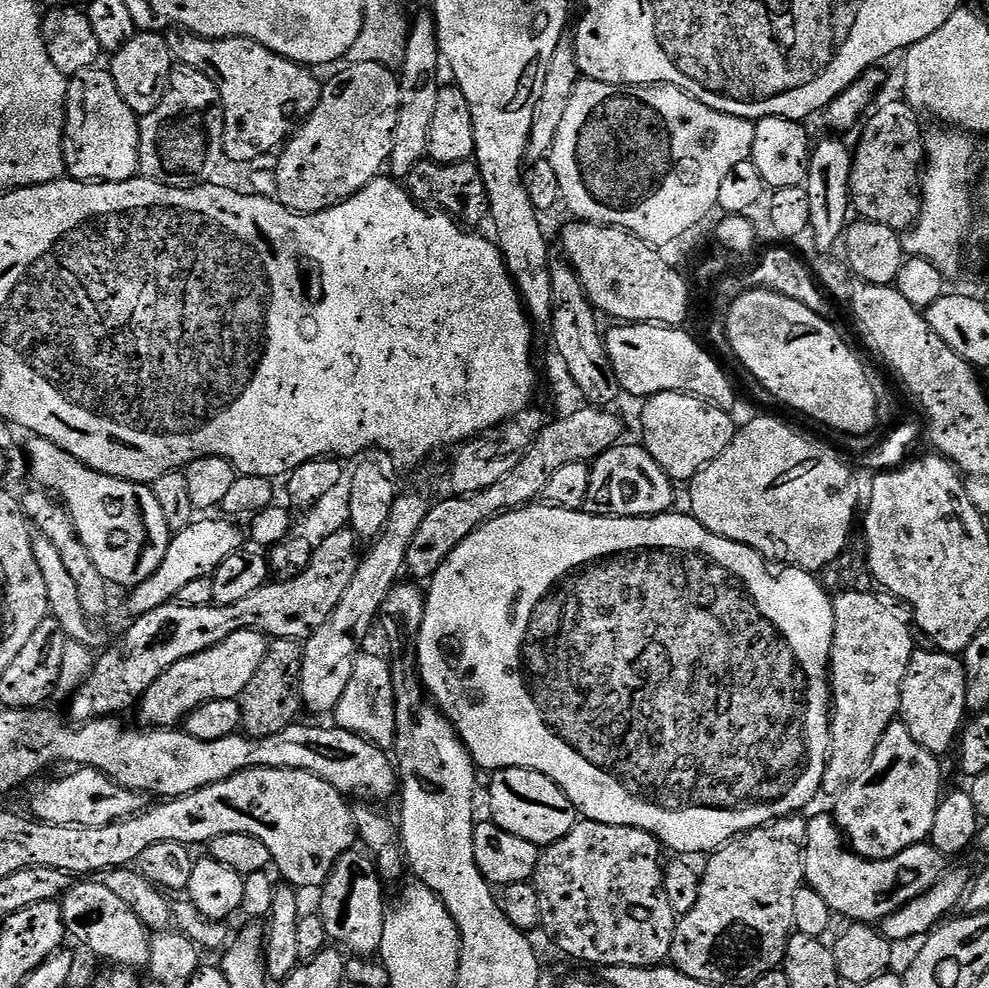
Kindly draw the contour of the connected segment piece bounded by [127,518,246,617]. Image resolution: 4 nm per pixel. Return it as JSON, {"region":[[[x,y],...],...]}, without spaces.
{"region":[[[193,519],[192,524],[186,526],[186,530],[175,533],[169,539],[166,558],[162,558],[162,566],[158,566],[158,570],[154,570],[154,574],[150,574],[146,582],[142,582],[127,593],[128,608],[132,611],[133,617],[146,614],[150,610],[158,610],[158,606],[163,604],[173,603],[179,597],[182,586],[194,582],[194,578],[211,577],[216,567],[226,562],[226,558],[230,558],[230,554],[240,551],[246,536],[232,525],[235,523],[231,519],[200,519]]]}

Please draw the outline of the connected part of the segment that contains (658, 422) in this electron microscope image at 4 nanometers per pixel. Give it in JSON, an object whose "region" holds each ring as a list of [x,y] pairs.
{"region":[[[660,392],[647,397],[640,412],[640,428],[644,431],[642,447],[662,466],[669,480],[690,482],[699,472],[735,438],[738,424],[732,421],[732,412],[702,400],[688,392]]]}

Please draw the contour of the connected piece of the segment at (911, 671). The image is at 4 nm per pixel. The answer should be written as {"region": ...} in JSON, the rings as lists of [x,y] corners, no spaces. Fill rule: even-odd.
{"region":[[[915,649],[903,679],[899,719],[924,749],[942,756],[955,745],[962,730],[968,707],[963,661],[953,653]]]}

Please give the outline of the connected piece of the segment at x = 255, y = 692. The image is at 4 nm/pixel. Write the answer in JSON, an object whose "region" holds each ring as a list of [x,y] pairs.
{"region":[[[272,640],[266,650],[266,658],[262,658],[262,666],[258,666],[258,674],[250,678],[250,686],[238,698],[242,710],[242,728],[254,740],[270,738],[270,734],[278,734],[286,730],[286,726],[297,723],[299,712],[302,712],[300,698],[300,675],[302,674],[302,654],[304,649],[299,640]]]}

